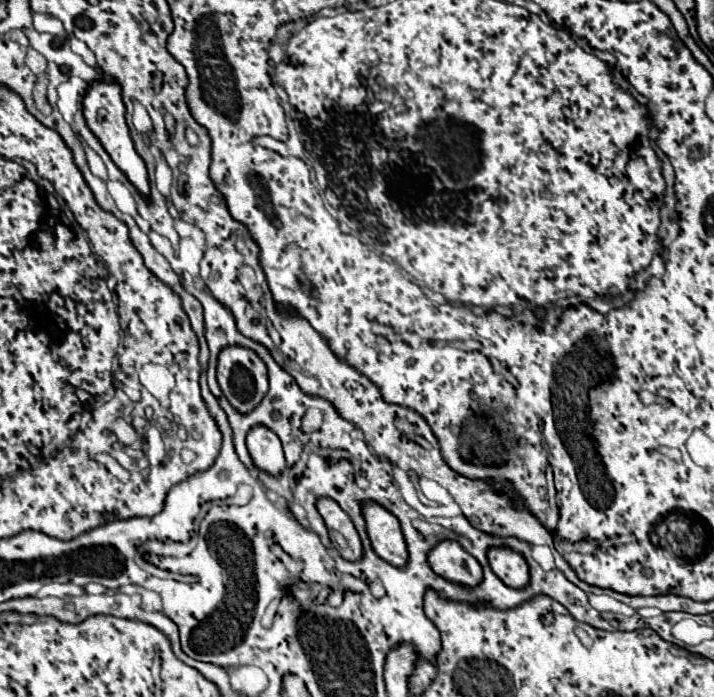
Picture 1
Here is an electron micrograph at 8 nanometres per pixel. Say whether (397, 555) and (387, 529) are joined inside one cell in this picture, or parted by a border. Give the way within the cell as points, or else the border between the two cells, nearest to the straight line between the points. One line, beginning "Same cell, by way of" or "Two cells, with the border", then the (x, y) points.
Same cell, by way of (388, 542)

